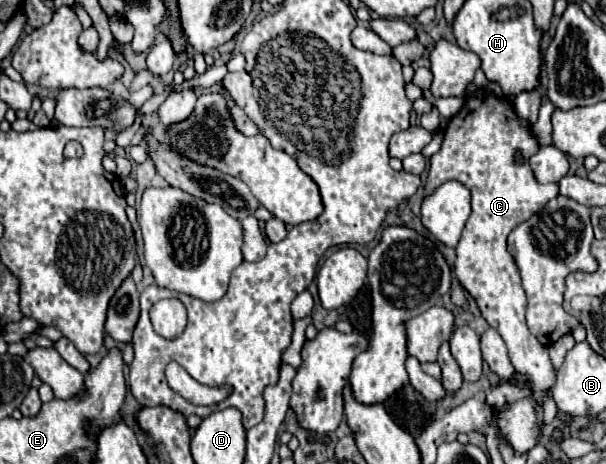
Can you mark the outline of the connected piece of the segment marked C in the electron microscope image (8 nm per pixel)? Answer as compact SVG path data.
M492 94L468 96L466 98L464 108L456 116L452 116L450 122L448 122L448 128L444 132L442 148L430 158L426 194L430 194L434 188L438 188L444 180L460 180L462 184L466 184L466 188L470 188L470 192L472 192L472 214L468 218L466 228L462 232L462 238L456 246L456 276L458 276L460 284L474 296L474 300L476 300L482 316L488 320L488 324L492 328L496 328L500 332L500 336L504 338L514 368L518 372L528 374L528 378L532 382L532 388L534 388L534 398L540 404L540 398L542 398L544 390L552 388L552 384L556 380L554 378L556 374L554 374L550 358L548 358L548 348L544 344L540 344L536 340L536 336L532 336L532 332L526 326L526 296L524 296L524 290L522 290L520 272L516 268L516 262L506 248L506 238L508 238L508 234L512 232L514 226L528 220L550 198L558 196L558 186L556 184L540 184L536 180L532 168L528 166L528 162L516 164L516 152L520 152L528 160L532 156L532 152L538 150L538 142L534 140L530 128L526 124L520 124L516 114L512 112L512 104L508 104L504 100L506 100L504 96L496 98Z

